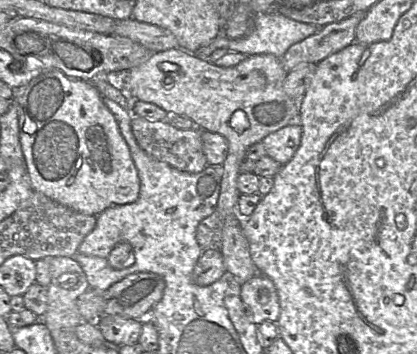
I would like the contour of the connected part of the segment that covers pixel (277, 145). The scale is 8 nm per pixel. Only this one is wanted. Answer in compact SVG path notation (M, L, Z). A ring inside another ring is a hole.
M296 122L269 134L261 142L267 156L285 165L293 158L298 149L301 136L302 126Z

